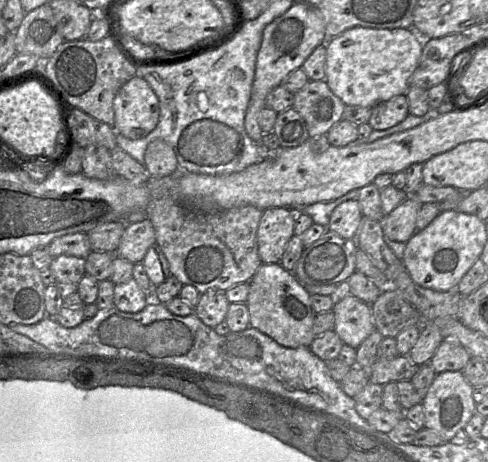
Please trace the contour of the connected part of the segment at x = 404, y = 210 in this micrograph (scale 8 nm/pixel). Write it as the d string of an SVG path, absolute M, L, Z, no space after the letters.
M408 196L381 222L384 237L396 242L406 243L417 232L416 221L421 203Z

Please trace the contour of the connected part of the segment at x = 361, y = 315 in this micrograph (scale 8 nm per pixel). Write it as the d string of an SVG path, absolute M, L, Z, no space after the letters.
M341 293L332 308L334 331L343 343L357 348L375 330L371 306L350 293Z

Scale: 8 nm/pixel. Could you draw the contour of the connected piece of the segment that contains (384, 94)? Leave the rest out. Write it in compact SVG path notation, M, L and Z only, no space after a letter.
M353 27L326 42L325 81L331 91L345 106L360 106L372 109L395 96L406 94L409 79L420 61L423 39L412 28L376 29Z

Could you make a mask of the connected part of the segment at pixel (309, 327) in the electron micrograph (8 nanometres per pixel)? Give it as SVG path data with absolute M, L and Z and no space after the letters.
M280 262L262 264L249 281L246 300L249 326L289 348L309 347L316 335L313 322L316 313L312 309L310 294L292 272L285 270Z

